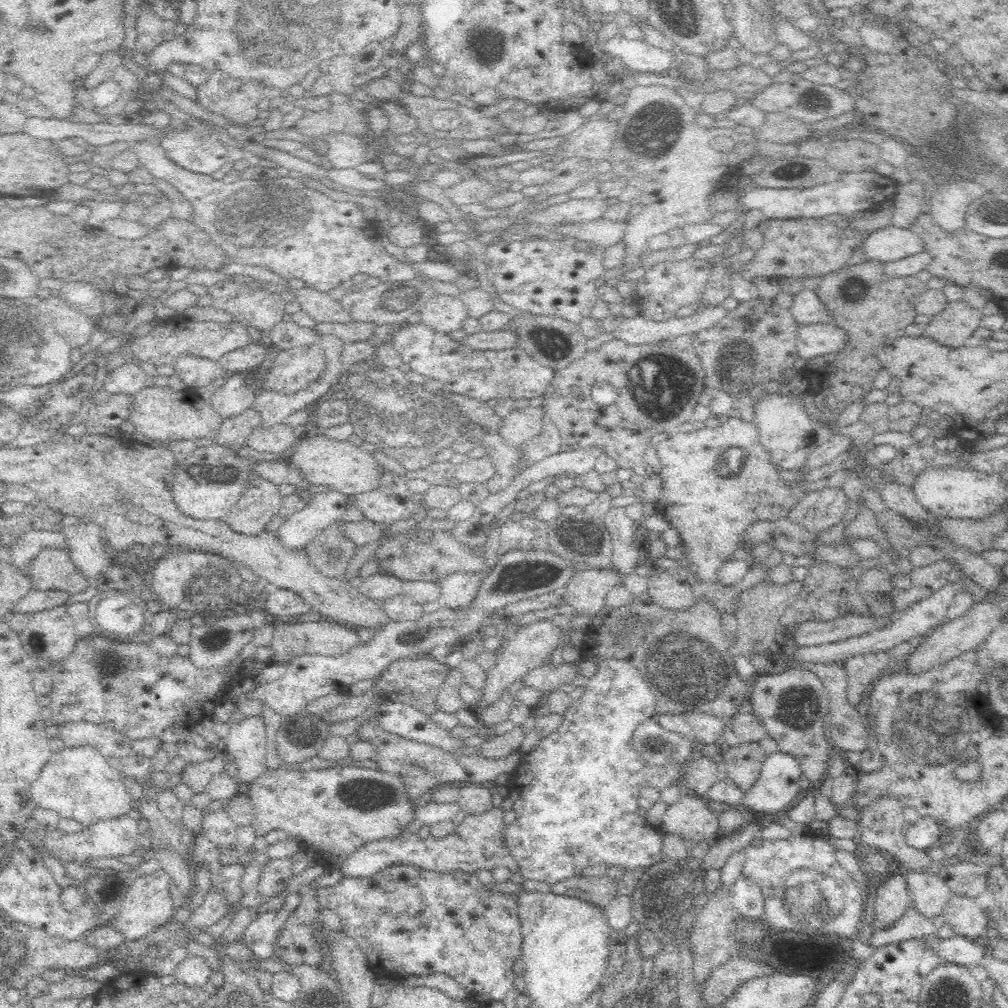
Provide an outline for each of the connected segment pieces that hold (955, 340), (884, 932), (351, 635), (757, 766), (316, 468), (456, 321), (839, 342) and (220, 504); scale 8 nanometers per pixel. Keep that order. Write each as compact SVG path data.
M952 302L924 324L924 335L944 346L958 348L970 334L976 332L981 323L980 318L982 314L966 302Z
M911 902L906 912L896 922L887 928L876 927L866 946L877 949L888 944L902 942L902 940L926 939L935 936L936 932L933 919L918 913Z
M312 616L311 622L304 622L304 624L283 624L282 626L277 626L274 623L273 628L273 638L269 643L269 646L273 650L273 656L270 662L274 663L288 663L294 657L300 656L300 654L324 654L324 656L340 656L340 654L344 654L344 652L348 652L351 648L358 646L360 642L360 636L357 633L357 630L354 628L349 628L344 624L330 624L331 621L323 622L323 619L317 620L314 619L314 624L312 624Z
M740 742L735 747L725 747L720 756L723 774L745 793L760 777L761 766L767 754L758 743Z
M323 434L310 435L300 440L296 452L292 453L290 465L300 470L310 485L330 487L347 497L378 488L380 478L386 468L376 462L372 453L360 448L358 439L340 441L326 438Z
M434 296L424 304L420 316L424 324L434 328L436 332L446 334L462 328L462 322L464 318L468 318L469 314L465 304L462 304L458 297Z
M836 323L799 325L796 344L798 356L811 359L844 349L849 341L845 328Z
M196 478L174 482L172 494L178 508L194 518L220 518L242 496L244 482L196 482Z

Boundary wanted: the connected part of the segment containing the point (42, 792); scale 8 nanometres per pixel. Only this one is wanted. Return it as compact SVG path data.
M90 745L64 748L52 754L36 782L30 784L30 794L40 808L54 810L60 818L74 818L86 826L98 820L133 814L130 807L133 800L124 785L123 775L111 768L104 756Z

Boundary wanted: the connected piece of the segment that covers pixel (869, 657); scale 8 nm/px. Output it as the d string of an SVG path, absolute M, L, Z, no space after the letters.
M879 650L859 654L846 660L844 664L847 670L846 697L852 706L865 707L866 696L864 695L868 694L872 684L882 675L881 670L884 670L893 658L889 650Z

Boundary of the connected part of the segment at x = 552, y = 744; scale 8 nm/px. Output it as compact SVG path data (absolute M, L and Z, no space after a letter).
M605 659L596 664L596 672L593 677L587 678L584 675L578 675L576 680L578 680L578 684L582 684L581 686L583 686L584 691L580 697L570 701L569 707L563 714L562 724L554 732L542 738L536 748L523 753L517 768L510 774L509 779L504 784L508 791L507 797L512 800L514 812L516 812L514 824L510 824L510 821L507 822L507 830L503 834L504 846L516 859L519 866L518 874L522 875L525 879L535 880L540 885L543 883L551 885L587 872L606 871L611 866L620 866L624 870L636 870L652 866L662 858L662 842L664 842L666 835L663 829L650 824L644 817L634 816L640 792L647 784L646 776L644 776L647 770L642 770L644 760L634 752L634 747L630 746L632 734L638 728L638 724L642 724L644 720L652 717L652 714L654 714L654 693L650 692L648 683L644 682L644 677L640 674L640 671L636 670L627 660Z

